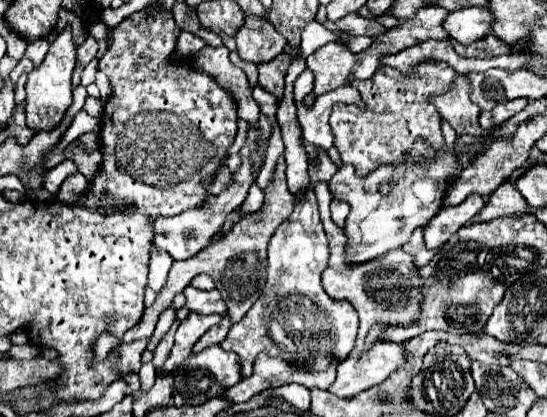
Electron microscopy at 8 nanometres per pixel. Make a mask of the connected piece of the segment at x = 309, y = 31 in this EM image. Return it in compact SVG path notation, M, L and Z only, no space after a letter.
M312 21L310 25L306 25L301 35L301 51L303 58L307 58L314 53L318 47L334 41L334 43L340 43L342 39L340 37L348 37L346 31L330 31L326 25L320 25L316 21Z

